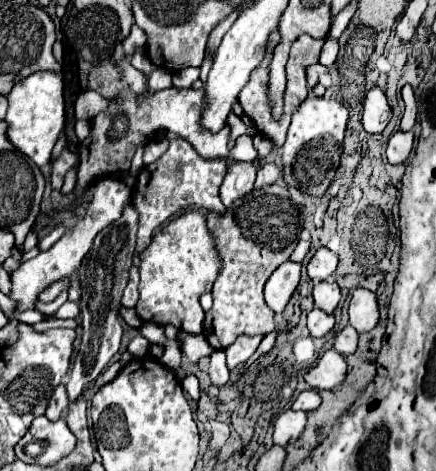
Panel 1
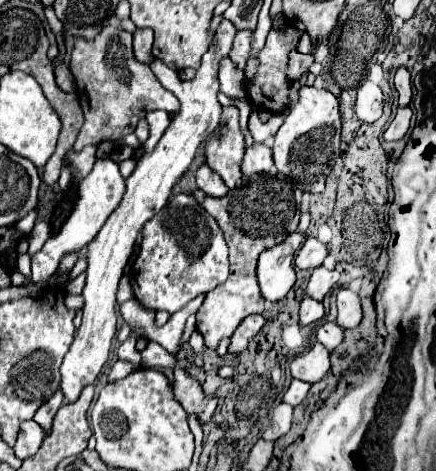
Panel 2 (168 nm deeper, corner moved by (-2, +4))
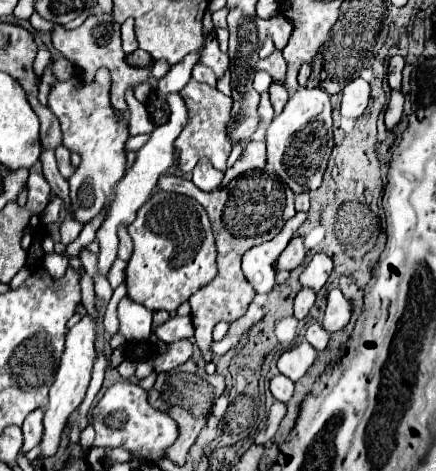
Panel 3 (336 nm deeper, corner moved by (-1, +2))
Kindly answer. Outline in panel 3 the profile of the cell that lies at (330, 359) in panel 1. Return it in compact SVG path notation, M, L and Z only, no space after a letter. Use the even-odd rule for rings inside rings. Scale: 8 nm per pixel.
M301 342L299 346L293 346L291 350L285 350L281 354L281 358L277 360L277 368L283 376L297 382L313 366L315 358L317 358L317 350L309 342Z

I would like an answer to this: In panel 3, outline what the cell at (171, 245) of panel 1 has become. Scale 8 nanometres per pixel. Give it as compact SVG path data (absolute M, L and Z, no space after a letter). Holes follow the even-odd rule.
M155 190L151 196L151 202L143 206L135 218L135 222L127 228L131 238L133 238L133 254L127 264L127 296L135 300L137 304L143 304L151 312L157 310L167 310L169 314L177 312L177 308L187 302L197 290L207 286L215 274L217 274L217 248L215 248L215 236L207 218L205 208L195 202L193 198L175 194L175 192L165 192L165 190Z

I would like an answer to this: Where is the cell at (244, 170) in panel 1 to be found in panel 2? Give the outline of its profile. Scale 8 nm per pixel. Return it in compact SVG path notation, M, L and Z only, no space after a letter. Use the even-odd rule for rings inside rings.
M222 106L220 128L226 126L226 132L218 132L216 138L206 140L204 156L206 164L220 174L228 188L234 188L236 182L242 178L240 174L240 160L244 156L244 136L240 132L239 111L234 106Z

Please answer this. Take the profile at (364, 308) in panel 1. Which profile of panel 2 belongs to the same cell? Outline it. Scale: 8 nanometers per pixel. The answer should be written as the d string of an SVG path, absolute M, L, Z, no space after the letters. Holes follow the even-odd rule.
M340 288L336 306L338 306L336 322L342 328L356 328L356 324L360 324L360 320L362 320L362 306L360 306L360 298L358 298L356 292L352 292L348 288Z

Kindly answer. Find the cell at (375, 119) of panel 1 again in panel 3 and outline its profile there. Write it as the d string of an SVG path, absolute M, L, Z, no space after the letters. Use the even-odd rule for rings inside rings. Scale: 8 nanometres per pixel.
M363 78L351 80L343 88L343 104L341 104L341 116L345 118L359 118L367 110L367 102L371 98L371 86Z

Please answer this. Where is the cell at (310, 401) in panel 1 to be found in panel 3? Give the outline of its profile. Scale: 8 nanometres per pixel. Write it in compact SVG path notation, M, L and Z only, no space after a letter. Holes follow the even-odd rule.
M279 374L279 376L275 376L271 380L271 394L279 402L289 402L291 396L293 396L293 392L295 392L295 384L289 378L285 378L283 374Z

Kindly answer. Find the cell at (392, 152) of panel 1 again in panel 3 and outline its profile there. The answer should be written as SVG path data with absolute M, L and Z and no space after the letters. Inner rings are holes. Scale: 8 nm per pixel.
M391 92L391 100L385 110L385 126L387 130L393 130L403 118L403 94L401 92Z

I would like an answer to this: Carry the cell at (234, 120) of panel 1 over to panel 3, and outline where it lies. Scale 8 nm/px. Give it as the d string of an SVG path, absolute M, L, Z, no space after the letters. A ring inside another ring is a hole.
M196 64L192 69L191 77L201 83L207 83L212 88L216 88L217 78L212 69Z

